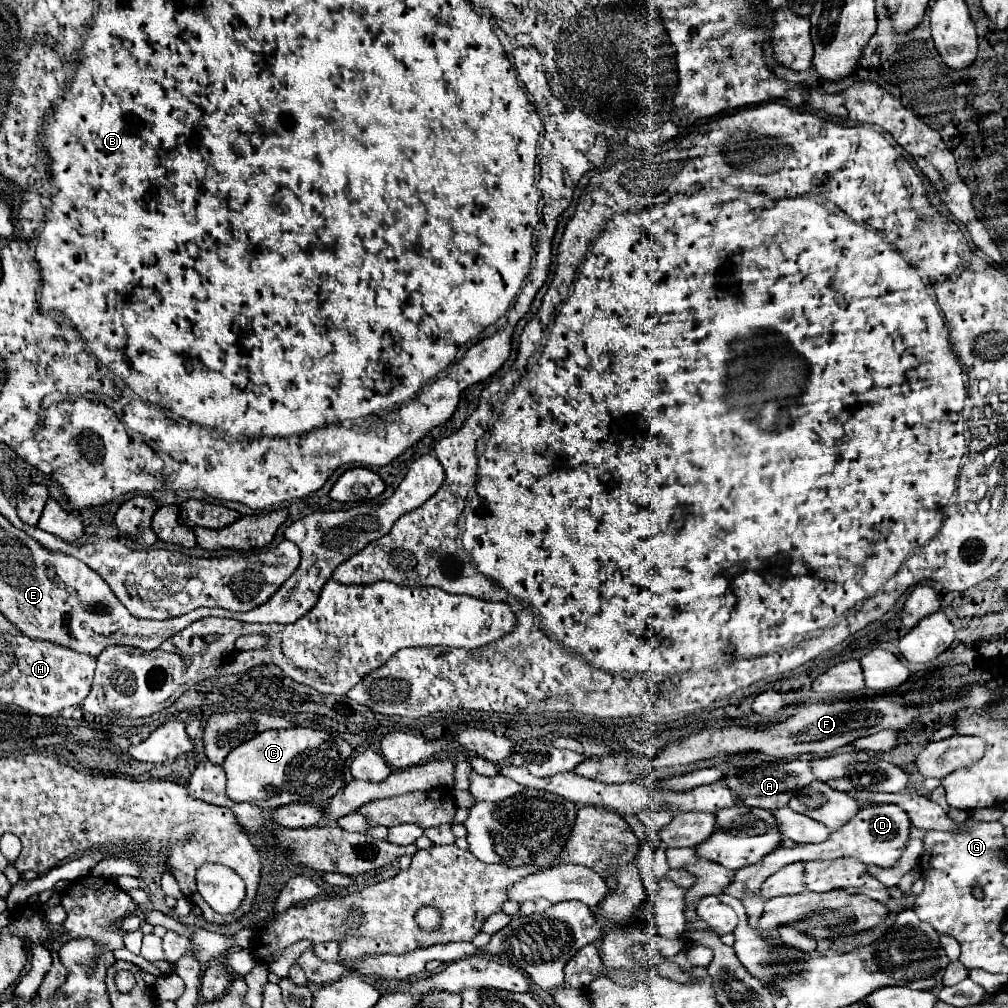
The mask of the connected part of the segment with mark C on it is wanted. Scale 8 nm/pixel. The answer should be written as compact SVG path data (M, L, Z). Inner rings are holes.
M288 728L288 730L266 730L246 744L240 744L226 756L222 768L228 776L226 782L226 796L234 802L250 802L256 804L268 812L274 808L292 804L292 802L308 802L318 804L326 798L332 798L342 788L342 772L344 762L352 754L352 748L338 736L332 736L328 732L312 730L312 728Z

